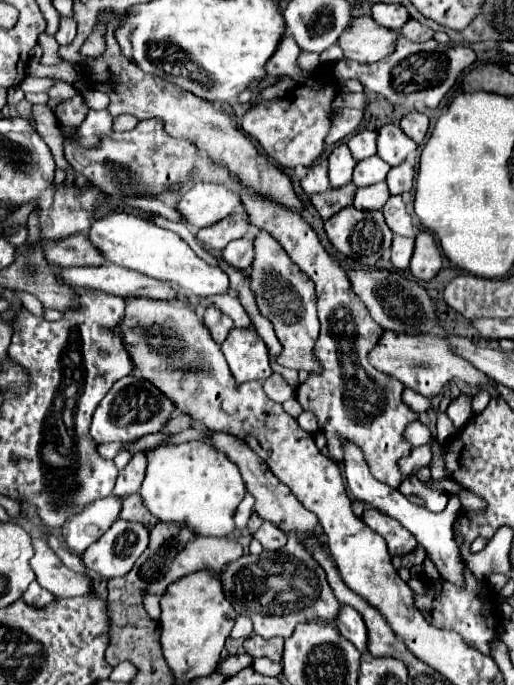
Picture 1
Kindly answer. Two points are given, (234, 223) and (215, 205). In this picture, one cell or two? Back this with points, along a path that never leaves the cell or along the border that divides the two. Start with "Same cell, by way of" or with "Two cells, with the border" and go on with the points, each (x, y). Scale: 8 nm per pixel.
Two cells, with the border (194, 230), (212, 226), (215, 222), (219, 222), (219, 220), (223, 220), (229, 214), (234, 214), (238, 209), (241, 209)

